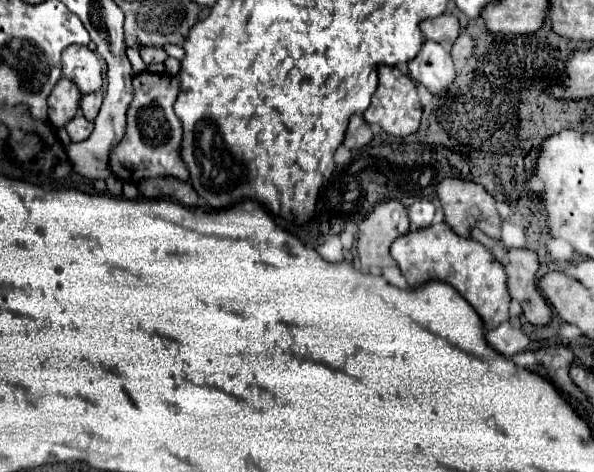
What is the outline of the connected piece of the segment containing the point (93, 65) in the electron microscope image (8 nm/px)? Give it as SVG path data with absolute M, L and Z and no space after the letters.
M69 46L63 52L63 76L75 82L81 94L97 92L103 84L99 56L87 46Z

